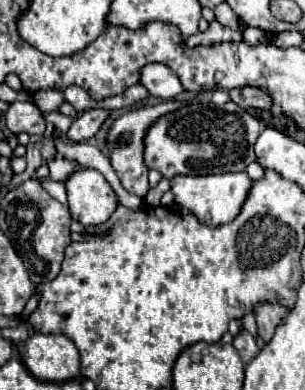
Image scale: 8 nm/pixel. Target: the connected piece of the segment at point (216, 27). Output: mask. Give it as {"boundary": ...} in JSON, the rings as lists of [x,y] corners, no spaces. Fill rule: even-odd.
{"boundary":[[[212,21],[210,23],[210,29],[206,33],[196,33],[196,35],[190,35],[184,41],[186,47],[198,47],[198,45],[212,45],[212,43],[222,43],[222,41],[242,41],[243,36],[238,31],[232,31],[224,25],[220,25],[218,21]]]}

